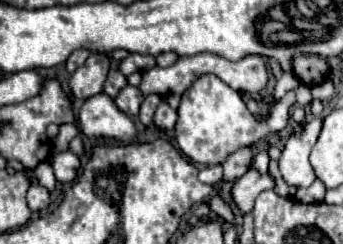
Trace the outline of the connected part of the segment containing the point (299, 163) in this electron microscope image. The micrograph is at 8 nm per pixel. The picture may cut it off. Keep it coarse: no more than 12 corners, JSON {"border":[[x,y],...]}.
{"border":[[314,117],[290,135],[280,173],[288,185],[308,187],[316,173],[310,149],[322,129]]}

